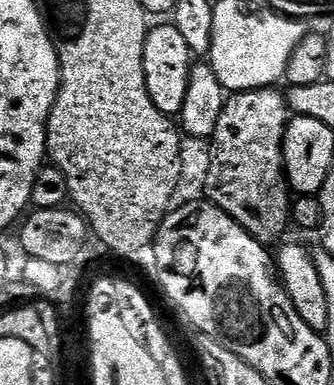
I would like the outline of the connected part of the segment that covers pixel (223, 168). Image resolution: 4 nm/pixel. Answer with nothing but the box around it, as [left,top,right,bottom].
[204,86,290,245]

